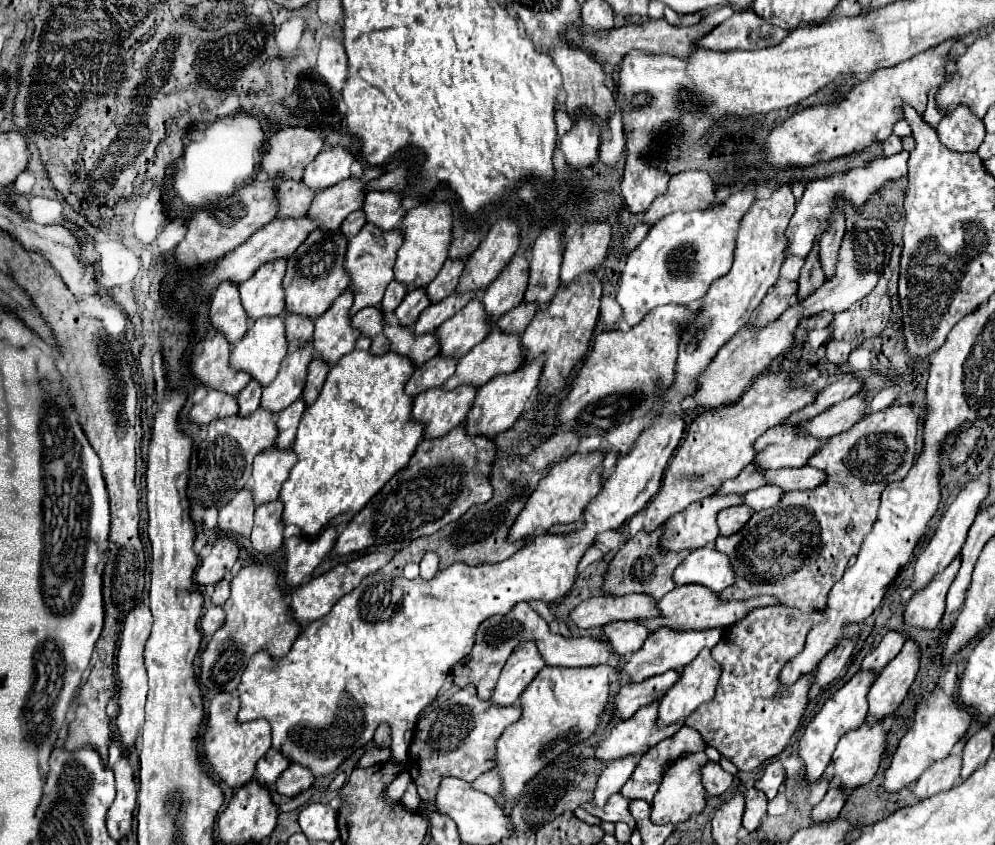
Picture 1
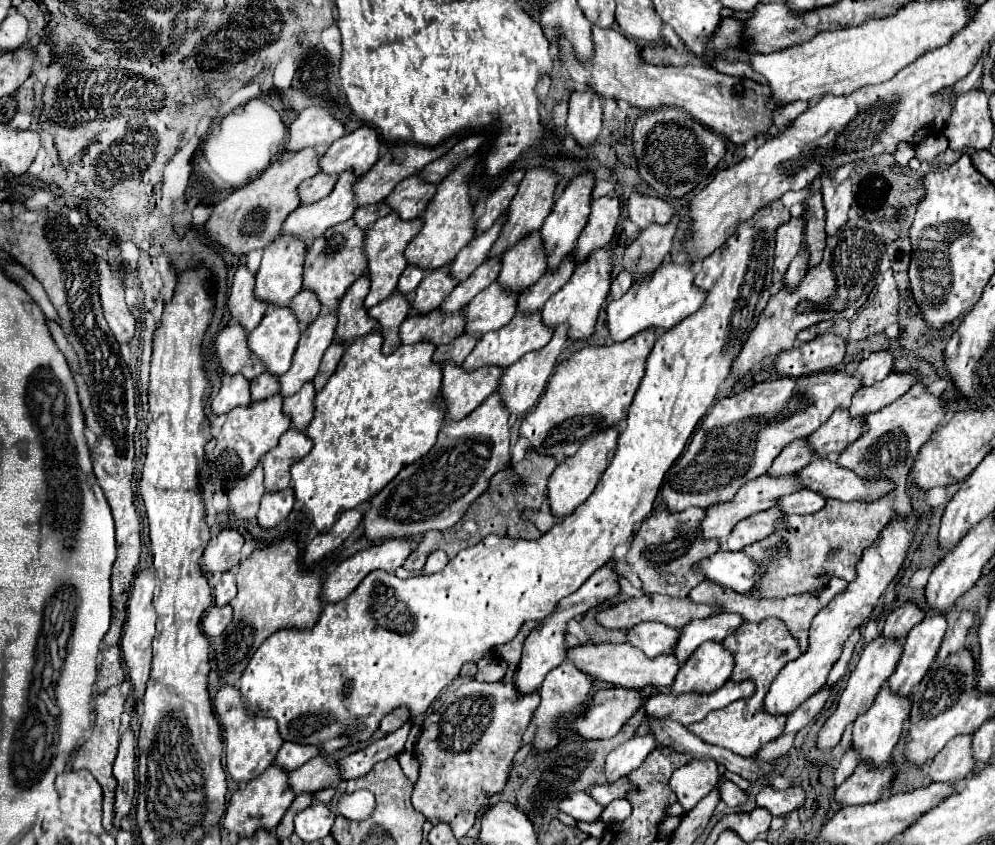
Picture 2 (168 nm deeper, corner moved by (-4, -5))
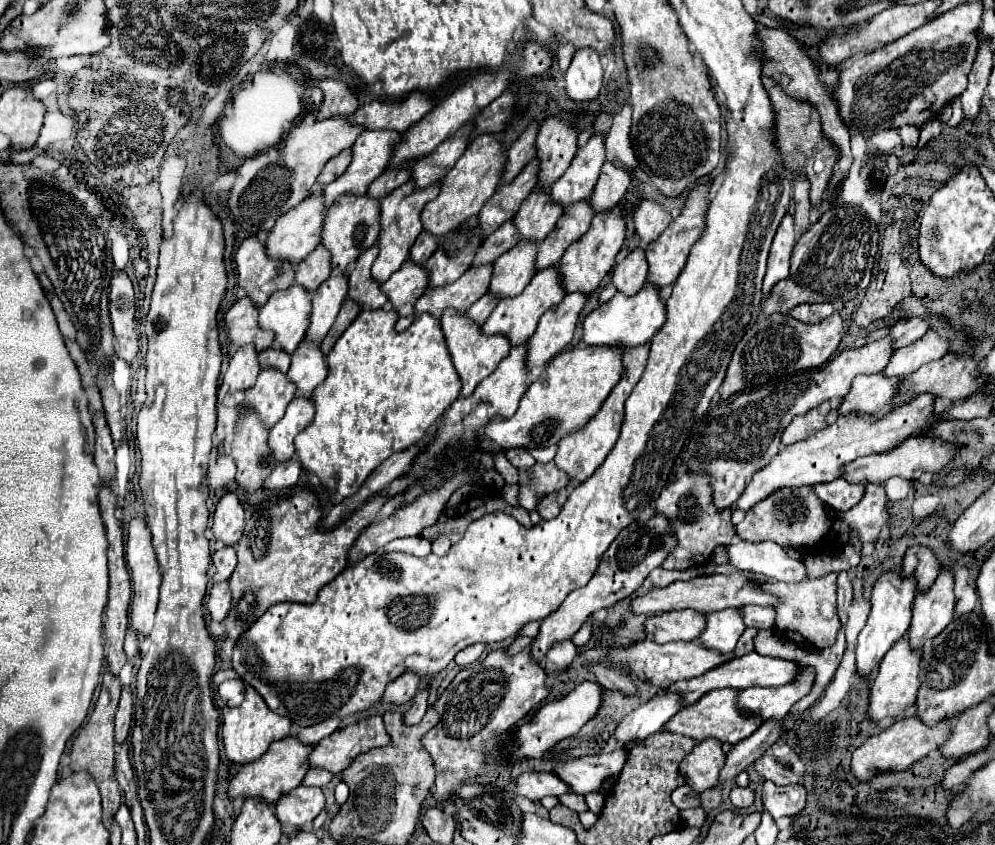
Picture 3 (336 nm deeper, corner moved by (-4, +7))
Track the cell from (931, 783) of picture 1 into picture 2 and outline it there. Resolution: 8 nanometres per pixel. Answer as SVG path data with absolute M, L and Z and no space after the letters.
M957 735L951 739L941 753L935 755L931 767L927 769L933 781L957 781L973 771L973 751L971 751L973 735Z

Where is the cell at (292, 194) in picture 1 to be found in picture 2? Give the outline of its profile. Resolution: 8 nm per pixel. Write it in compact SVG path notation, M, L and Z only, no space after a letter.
M319 173L319 175L315 175L315 177L307 179L307 181L303 181L303 183L299 185L301 203L303 203L303 205L309 205L309 203L315 203L315 201L327 197L327 195L333 191L337 179L339 179L339 175Z

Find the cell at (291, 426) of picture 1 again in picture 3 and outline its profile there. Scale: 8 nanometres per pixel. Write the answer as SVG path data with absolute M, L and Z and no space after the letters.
M303 341L291 355L291 369L287 373L287 379L297 385L297 395L309 399L315 387L321 385L325 377L327 377L327 365L319 345L305 347Z

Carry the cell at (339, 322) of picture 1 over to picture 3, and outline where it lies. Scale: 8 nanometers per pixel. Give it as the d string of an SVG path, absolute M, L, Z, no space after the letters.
M377 245L365 251L357 261L355 269L349 273L349 291L347 299L355 301L363 309L381 309L387 297L379 291L379 285L373 283L371 265L377 259Z

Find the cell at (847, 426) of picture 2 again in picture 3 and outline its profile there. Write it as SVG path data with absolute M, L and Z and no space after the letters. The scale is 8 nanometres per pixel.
M881 373L855 377L849 393L843 397L843 401L835 405L837 415L849 415L859 411L867 415L881 415L891 405L897 381L899 379L889 379Z

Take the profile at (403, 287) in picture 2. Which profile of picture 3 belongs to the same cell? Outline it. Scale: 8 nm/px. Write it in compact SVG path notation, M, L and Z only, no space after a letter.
M423 231L423 233L417 237L417 241L413 243L411 253L409 253L409 259L411 259L413 263L417 263L417 265L425 265L425 261L429 259L429 255L433 255L435 247L437 247L437 239L435 239L433 235L429 235L429 233Z

